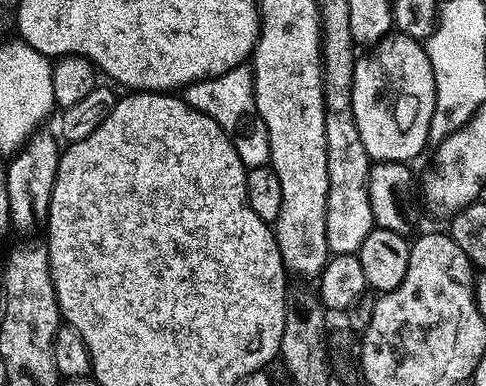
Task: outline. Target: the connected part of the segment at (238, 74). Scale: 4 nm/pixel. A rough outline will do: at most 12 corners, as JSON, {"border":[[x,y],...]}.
{"border":[[247,67],[189,84],[182,98],[218,124],[245,168],[269,163]]}

